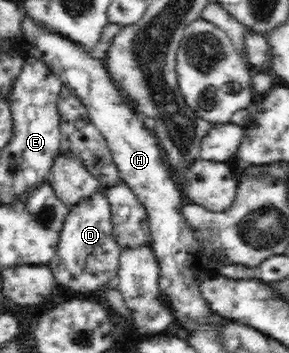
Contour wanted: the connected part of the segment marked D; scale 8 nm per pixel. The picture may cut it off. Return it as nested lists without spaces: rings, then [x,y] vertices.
[[[102,185],[91,196],[85,196],[70,207],[61,229],[56,255],[48,263],[61,285],[67,285],[73,291],[99,291],[107,282],[116,280],[122,250],[116,245],[110,217],[107,185]]]

